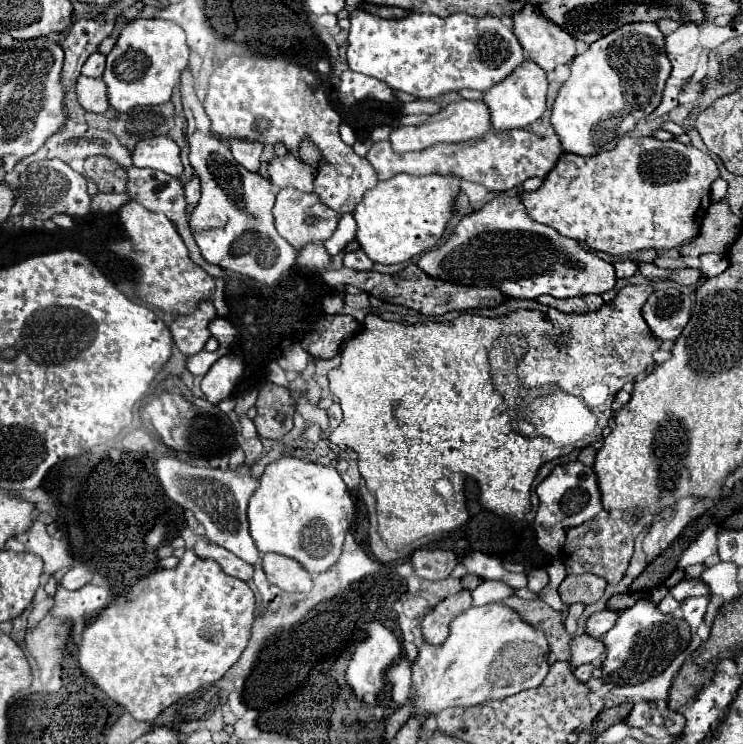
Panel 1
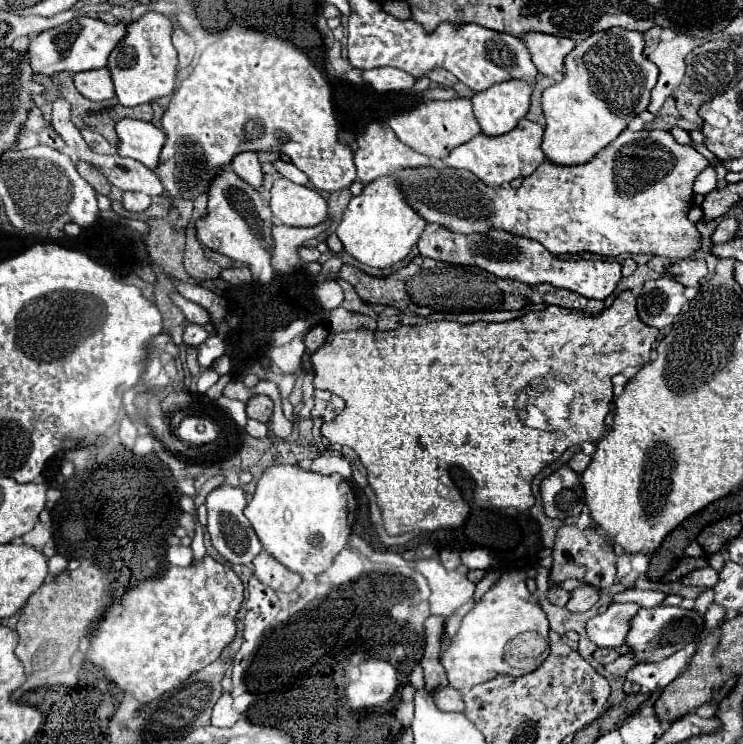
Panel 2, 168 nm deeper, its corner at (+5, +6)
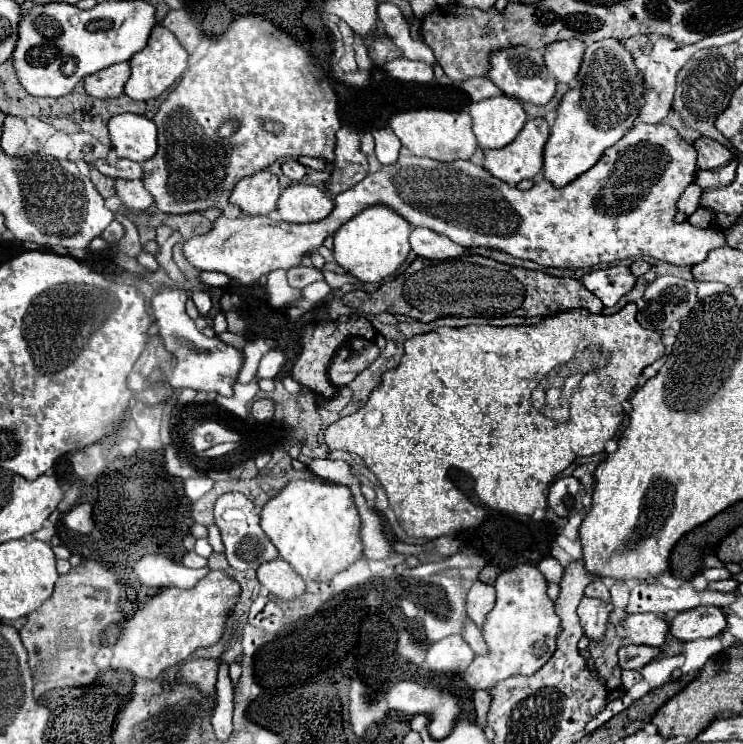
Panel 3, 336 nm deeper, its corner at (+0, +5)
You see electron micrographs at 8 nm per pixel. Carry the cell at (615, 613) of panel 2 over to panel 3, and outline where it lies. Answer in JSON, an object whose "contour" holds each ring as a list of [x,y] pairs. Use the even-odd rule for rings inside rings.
{"contour":[[[629,614],[623,622],[627,632],[625,644],[647,644],[647,646],[661,646],[669,634],[669,622],[657,614]]]}

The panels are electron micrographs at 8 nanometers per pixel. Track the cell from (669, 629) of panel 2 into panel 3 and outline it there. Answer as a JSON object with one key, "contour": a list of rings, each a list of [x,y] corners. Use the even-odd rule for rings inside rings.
{"contour":[[[697,606],[677,614],[673,620],[669,620],[669,626],[671,636],[689,642],[719,636],[727,628],[727,618],[717,606]]]}

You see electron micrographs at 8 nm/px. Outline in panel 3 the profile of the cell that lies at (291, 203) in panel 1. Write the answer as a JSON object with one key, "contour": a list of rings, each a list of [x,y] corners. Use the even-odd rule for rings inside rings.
{"contour":[[[291,184],[281,192],[277,212],[285,222],[317,222],[333,210],[333,200],[317,186]]]}

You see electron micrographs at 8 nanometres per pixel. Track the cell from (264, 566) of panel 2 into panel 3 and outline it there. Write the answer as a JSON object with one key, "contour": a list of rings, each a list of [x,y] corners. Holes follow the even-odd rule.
{"contour":[[[285,560],[263,562],[257,568],[257,580],[281,600],[295,600],[305,592],[305,580]]]}

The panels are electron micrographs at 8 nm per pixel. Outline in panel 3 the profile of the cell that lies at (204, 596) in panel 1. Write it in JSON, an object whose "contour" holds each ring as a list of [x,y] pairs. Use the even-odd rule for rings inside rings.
{"contour":[[[209,572],[189,590],[165,588],[157,592],[145,606],[125,622],[119,640],[113,646],[111,666],[129,670],[141,678],[157,678],[169,666],[187,660],[197,648],[219,642],[227,614],[239,596],[239,584],[225,572]]]}

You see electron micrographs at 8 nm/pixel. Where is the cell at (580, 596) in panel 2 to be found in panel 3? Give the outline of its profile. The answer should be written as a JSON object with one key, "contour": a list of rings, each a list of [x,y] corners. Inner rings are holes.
{"contour":[[[581,598],[581,604],[577,608],[583,632],[589,640],[601,642],[607,630],[607,620],[609,620],[609,612],[607,612],[607,604],[603,600],[597,598]]]}

